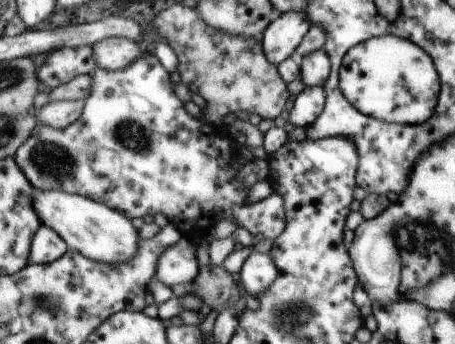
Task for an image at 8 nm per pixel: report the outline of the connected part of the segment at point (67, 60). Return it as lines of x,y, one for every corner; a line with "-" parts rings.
82,45
64,47
48,53
38,61
37,72
41,83
53,90
78,77
90,75
94,69
98,69
98,63
94,59
94,47

